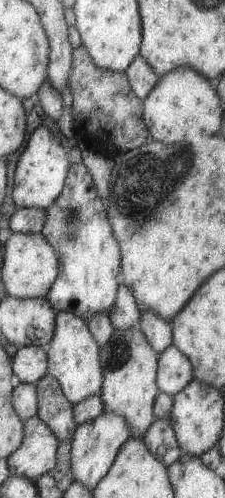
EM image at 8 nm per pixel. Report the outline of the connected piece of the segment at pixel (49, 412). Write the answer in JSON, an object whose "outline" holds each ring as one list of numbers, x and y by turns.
{"outline":[[44,374,36,383,37,416,52,430,59,441,70,440,76,424,73,405,64,397,60,385,50,374]]}

